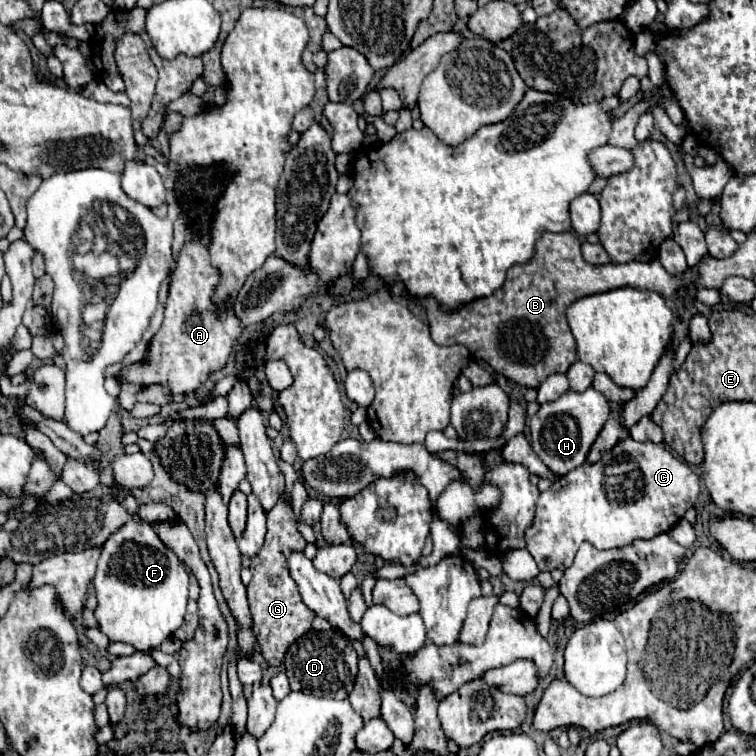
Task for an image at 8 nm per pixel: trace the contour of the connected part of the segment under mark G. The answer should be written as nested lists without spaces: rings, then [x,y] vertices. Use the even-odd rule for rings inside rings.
[[[284,495],[278,499],[274,509],[268,513],[268,535],[264,547],[258,551],[256,557],[250,559],[250,571],[252,581],[246,587],[248,589],[248,603],[252,613],[252,623],[258,637],[258,647],[262,657],[268,665],[278,667],[284,661],[284,655],[288,647],[306,631],[312,629],[314,613],[302,603],[296,583],[292,583],[290,571],[288,571],[288,557],[294,551],[304,551],[306,539],[300,535],[296,527],[296,517],[292,511],[292,501]]]

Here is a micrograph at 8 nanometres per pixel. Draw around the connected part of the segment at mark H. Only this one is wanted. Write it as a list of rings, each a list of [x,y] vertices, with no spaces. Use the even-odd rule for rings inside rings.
[[[586,389],[584,393],[576,391],[566,391],[560,399],[540,405],[540,411],[530,419],[530,443],[536,451],[536,455],[544,461],[544,465],[556,473],[564,475],[578,465],[582,465],[600,435],[604,423],[608,421],[610,415],[610,403],[608,399],[596,391],[596,389]]]

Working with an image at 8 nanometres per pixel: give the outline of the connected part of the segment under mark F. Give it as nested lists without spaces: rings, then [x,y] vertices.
[[[128,493],[120,499],[124,509],[130,515],[130,521],[126,521],[114,535],[108,537],[108,541],[102,545],[104,553],[98,561],[98,571],[94,577],[98,607],[94,611],[98,619],[98,627],[102,633],[110,637],[110,641],[122,641],[130,643],[136,649],[156,649],[164,639],[168,639],[176,629],[184,623],[184,613],[188,605],[188,573],[184,565],[178,561],[174,551],[164,547],[164,543],[158,539],[154,527],[140,519],[138,515],[138,501]]]

